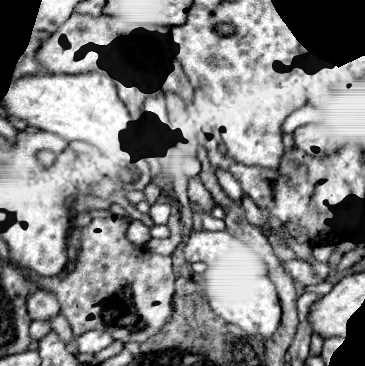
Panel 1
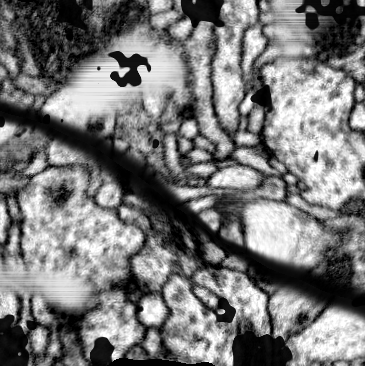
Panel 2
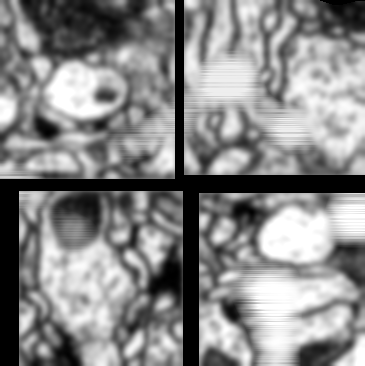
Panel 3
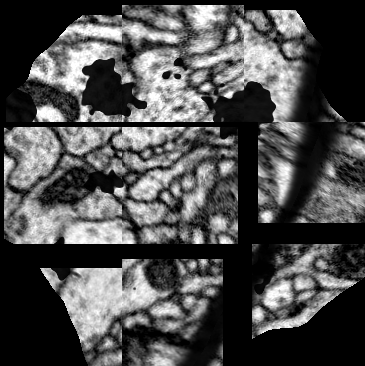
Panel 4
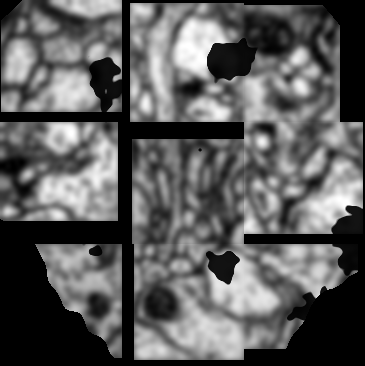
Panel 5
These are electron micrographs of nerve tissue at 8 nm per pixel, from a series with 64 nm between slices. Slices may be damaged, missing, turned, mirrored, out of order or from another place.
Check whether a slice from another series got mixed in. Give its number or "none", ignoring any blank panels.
none

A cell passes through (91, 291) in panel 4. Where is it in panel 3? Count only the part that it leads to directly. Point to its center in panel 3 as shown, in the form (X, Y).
(301, 238)

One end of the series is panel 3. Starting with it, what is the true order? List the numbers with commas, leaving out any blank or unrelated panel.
3, 2, 5, 1, 4

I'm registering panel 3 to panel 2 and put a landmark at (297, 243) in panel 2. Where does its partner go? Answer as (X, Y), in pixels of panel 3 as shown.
(321, 237)

